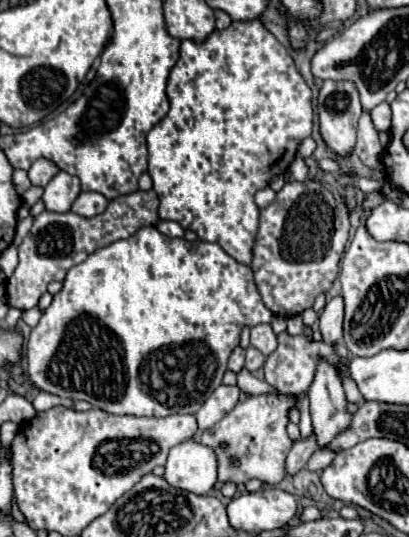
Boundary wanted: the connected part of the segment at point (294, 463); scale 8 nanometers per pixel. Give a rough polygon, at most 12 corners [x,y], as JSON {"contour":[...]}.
{"contour":[[315,437],[297,441],[287,455],[285,473],[295,475],[317,451]]}

